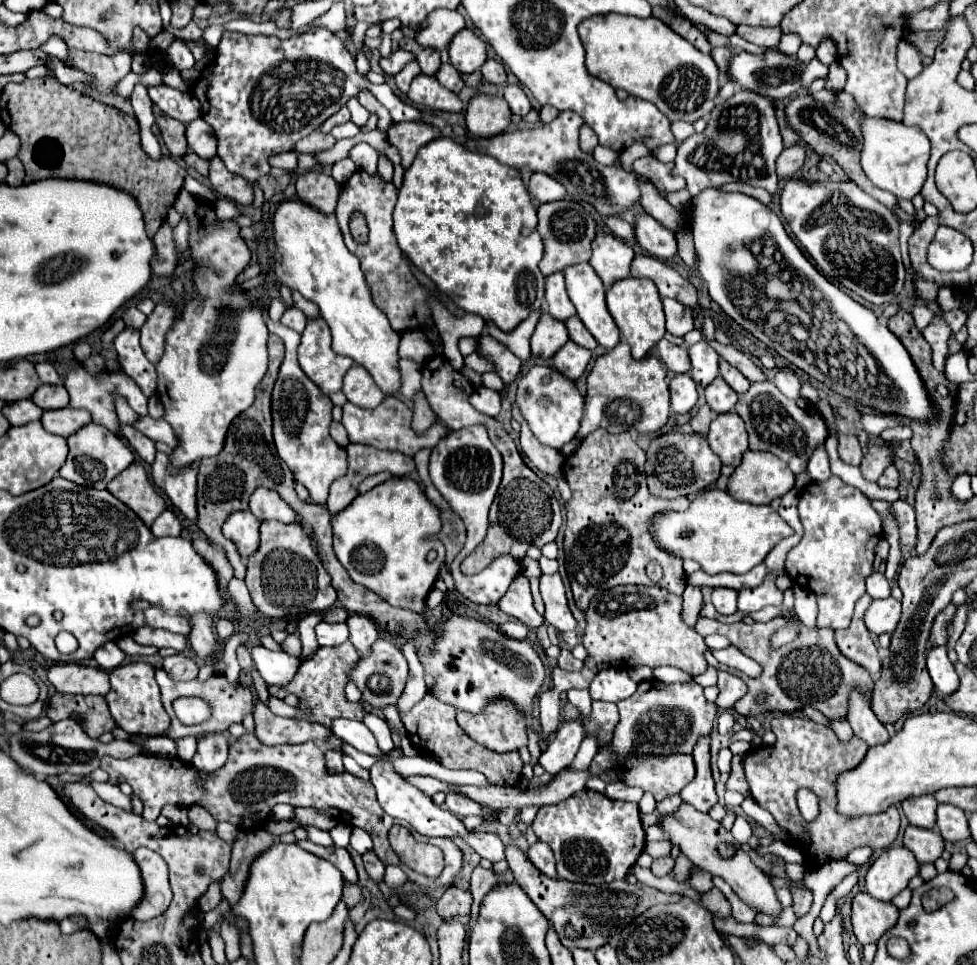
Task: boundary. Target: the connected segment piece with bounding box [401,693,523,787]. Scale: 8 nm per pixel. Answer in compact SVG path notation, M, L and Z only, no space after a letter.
M425 695L423 701L419 701L407 715L401 715L409 739L413 741L413 745L423 751L423 753L435 753L439 755L443 767L447 769L477 769L481 771L491 785L499 785L499 787L513 787L521 777L521 769L523 769L523 761L519 763L519 753L517 751L509 751L509 753L495 753L479 743L475 743L473 739L469 739L469 735L457 725L455 721L455 707L441 703L439 699L435 699L433 695Z

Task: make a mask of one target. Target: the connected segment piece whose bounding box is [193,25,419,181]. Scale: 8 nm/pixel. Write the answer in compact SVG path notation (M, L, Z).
M315 25L309 31L281 40L275 36L245 35L234 31L225 31L221 43L217 47L217 55L213 65L207 65L193 87L193 95L201 101L205 121L215 129L219 139L219 157L225 167L235 175L241 175L247 181L257 181L265 173L269 173L267 157L283 151L291 151L295 143L315 129L321 127L325 119L329 119L339 107L343 107L359 89L369 87L373 95L379 99L383 107L389 109L391 119L399 121L417 121L419 111L411 105L405 105L397 99L387 83L373 85L363 79L355 69L353 55L345 49L343 41L335 37L327 27Z

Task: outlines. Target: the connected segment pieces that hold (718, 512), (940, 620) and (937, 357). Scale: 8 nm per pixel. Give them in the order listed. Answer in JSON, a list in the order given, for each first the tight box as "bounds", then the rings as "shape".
[{"bounds":[651,489,793,573],"shape":[[[705,489],[687,511],[663,511],[651,519],[651,531],[659,547],[679,559],[693,559],[705,573],[747,573],[793,529],[769,505],[751,505],[733,499],[727,491]]]},{"bounds":[931,605,955,645],"shape":[[[949,605],[943,613],[937,615],[937,619],[933,623],[933,631],[931,631],[931,645],[945,645],[945,641],[947,641],[947,623],[951,621],[953,613],[955,613],[955,607]]]},{"bounds":[923,301,951,373],"shape":[[[923,301],[933,313],[935,319],[923,329],[923,337],[933,349],[933,365],[939,369],[939,373],[945,371],[945,359],[947,359],[947,339],[951,337],[951,327],[943,319],[943,311],[936,301]]]}]

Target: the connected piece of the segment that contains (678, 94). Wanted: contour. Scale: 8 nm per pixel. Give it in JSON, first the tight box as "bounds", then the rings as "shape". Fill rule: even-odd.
{"bounds":[579,13,719,123],"shape":[[[619,13],[591,15],[581,21],[579,35],[587,51],[585,67],[593,77],[651,101],[669,121],[681,119],[693,123],[711,113],[713,97],[719,91],[719,69],[715,61],[677,35],[661,19],[641,19]],[[699,97],[705,97],[701,105],[697,105]]]}

